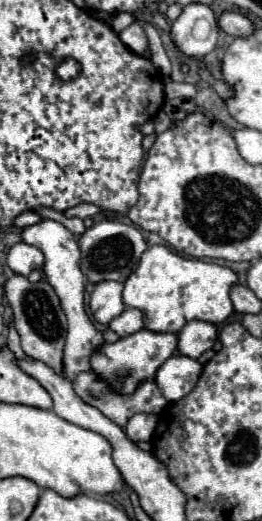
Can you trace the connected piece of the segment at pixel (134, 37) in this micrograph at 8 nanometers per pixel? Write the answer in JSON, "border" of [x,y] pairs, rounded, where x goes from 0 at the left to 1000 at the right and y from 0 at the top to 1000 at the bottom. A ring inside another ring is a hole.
{"border":[[[489,50],[481,58],[458,61],[458,73],[519,104],[550,104],[557,100],[557,81],[542,81],[542,58],[496,58],[496,50]]]}

